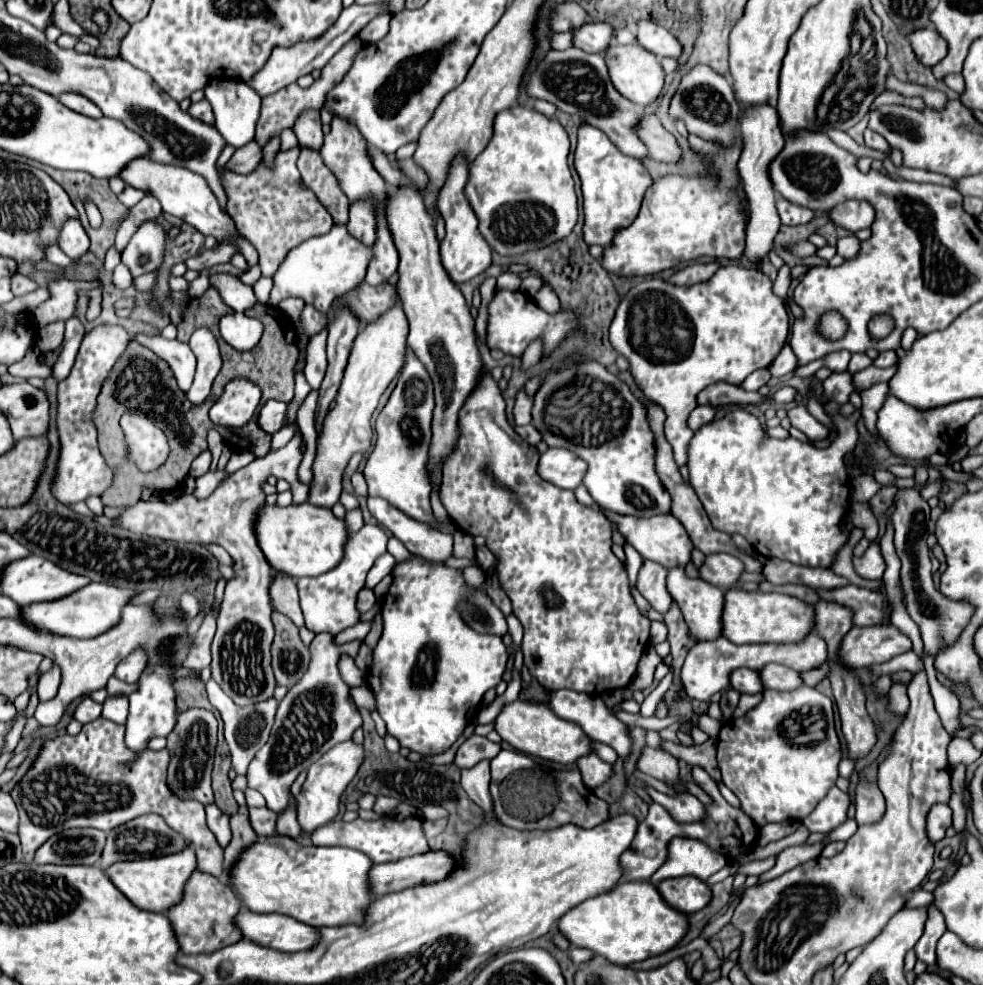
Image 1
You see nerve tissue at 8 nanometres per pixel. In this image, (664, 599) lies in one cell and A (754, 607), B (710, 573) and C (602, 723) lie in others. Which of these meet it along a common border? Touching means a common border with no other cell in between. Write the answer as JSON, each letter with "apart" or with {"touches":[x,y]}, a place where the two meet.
{"A":"apart","B":"apart","C":"apart"}

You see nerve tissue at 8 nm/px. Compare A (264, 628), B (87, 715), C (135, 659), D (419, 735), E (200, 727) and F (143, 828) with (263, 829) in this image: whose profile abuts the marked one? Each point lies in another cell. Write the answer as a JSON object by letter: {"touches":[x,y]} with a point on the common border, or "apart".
{"A":"apart","B":"apart","C":"apart","D":"apart","E":"apart","F":"apart"}

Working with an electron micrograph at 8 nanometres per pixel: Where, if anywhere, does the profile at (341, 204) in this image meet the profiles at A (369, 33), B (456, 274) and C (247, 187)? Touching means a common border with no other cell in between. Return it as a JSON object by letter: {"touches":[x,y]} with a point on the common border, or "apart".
{"A":"apart","B":"apart","C":{"touches":[310,189]}}

